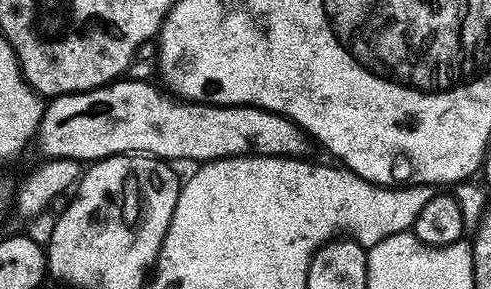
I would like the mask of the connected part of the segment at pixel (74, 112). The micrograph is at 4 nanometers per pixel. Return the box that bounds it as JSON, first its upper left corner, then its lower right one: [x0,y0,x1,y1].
[34,80,310,164]

